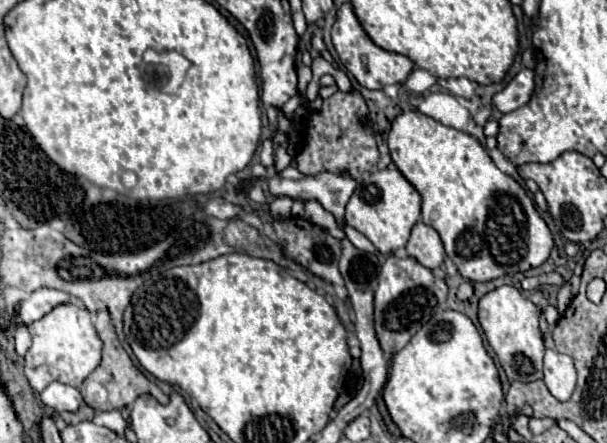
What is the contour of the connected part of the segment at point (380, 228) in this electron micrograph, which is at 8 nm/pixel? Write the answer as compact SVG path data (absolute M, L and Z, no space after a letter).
M383 169L367 173L363 177L363 183L357 185L345 209L347 225L363 233L383 255L389 255L395 249L407 245L411 227L419 221L419 217L421 217L421 195L403 177L399 169Z

